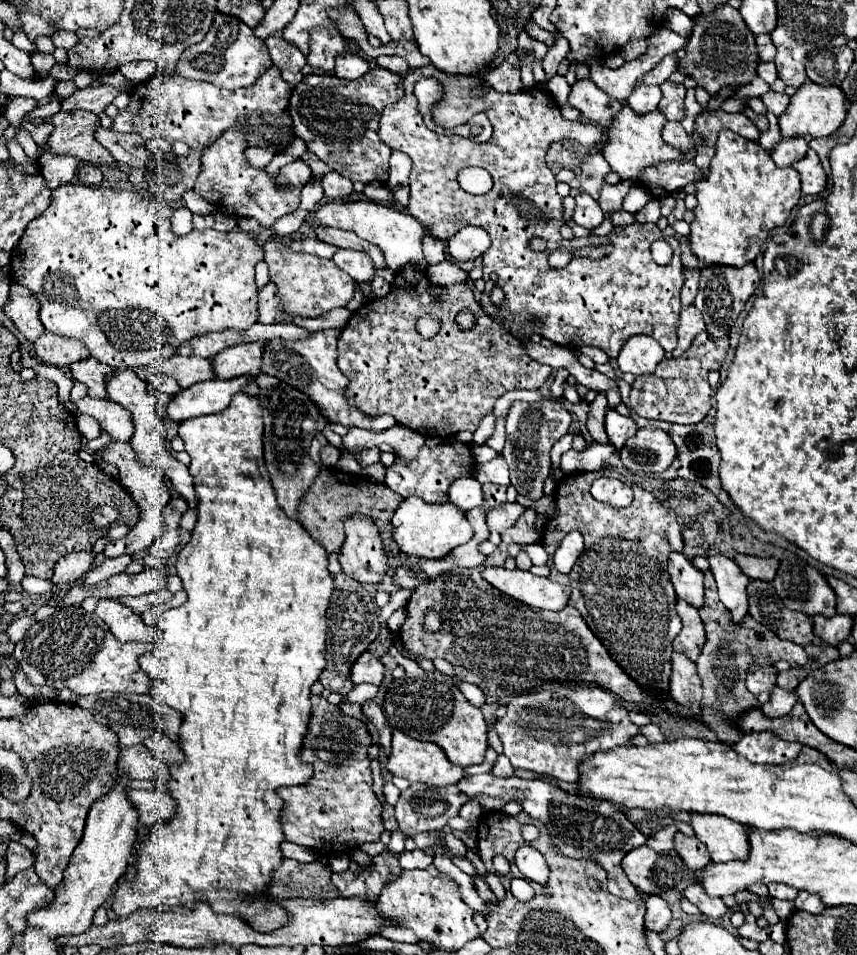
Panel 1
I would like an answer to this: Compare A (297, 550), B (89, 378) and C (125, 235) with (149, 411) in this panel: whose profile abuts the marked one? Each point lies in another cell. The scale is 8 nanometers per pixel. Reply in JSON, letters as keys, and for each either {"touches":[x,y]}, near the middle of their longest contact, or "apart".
{"A":{"touches":[194,486]},"B":{"touches":[107,383]},"C":{"touches":[125,368]}}

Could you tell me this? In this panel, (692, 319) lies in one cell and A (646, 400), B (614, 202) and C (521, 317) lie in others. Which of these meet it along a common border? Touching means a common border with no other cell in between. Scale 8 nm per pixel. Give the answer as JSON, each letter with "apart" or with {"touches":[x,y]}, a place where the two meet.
{"A":{"touches":[683,353]},"B":"apart","C":{"touches":[676,329]}}

